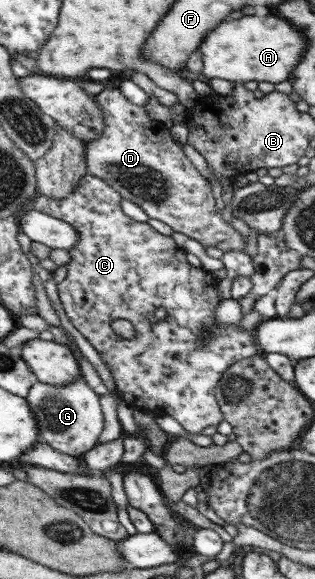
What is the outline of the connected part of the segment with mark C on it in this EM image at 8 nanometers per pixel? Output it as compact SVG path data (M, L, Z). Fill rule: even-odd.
M84 174L81 179L77 181L77 186L74 186L73 190L66 197L49 198L43 195L36 195L34 199L28 203L27 208L34 208L36 211L54 216L56 219L61 219L64 223L69 223L77 231L77 242L68 250L70 258L64 264L66 268L65 277L56 284L58 299L60 300L60 304L62 304L62 311L66 314L68 321L98 352L98 356L100 356L102 363L106 366L106 369L110 372L114 380L114 390L122 399L127 401L128 406L134 409L145 408L155 413L170 415L170 417L173 417L180 426L182 426L182 429L186 431L188 435L199 435L200 431L204 428L208 426L216 427L223 419L223 415L214 397L215 387L222 373L226 371L230 365L242 359L260 354L254 337L255 329L244 331L242 328L239 329L239 323L234 325L217 325L214 320L214 309L221 301L221 297L215 289L216 279L202 268L192 267L185 258L185 252L174 243L171 236L162 235L156 232L146 222L141 223L134 221L126 216L120 210L120 204L118 204L120 203L120 199L121 197L118 193L105 181L92 175ZM117 319L123 319L131 323L135 332L132 339L122 339L122 337L118 337L116 333L113 333L110 328L110 323Z

